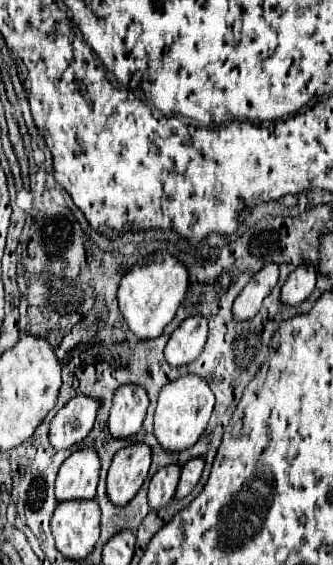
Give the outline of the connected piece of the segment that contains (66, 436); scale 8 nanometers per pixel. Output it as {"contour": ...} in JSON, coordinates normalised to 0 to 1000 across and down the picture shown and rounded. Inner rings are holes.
{"contour":[[[219,703],[153,745],[147,781],[165,795],[207,795],[243,784],[279,759],[291,713],[273,703]]]}

